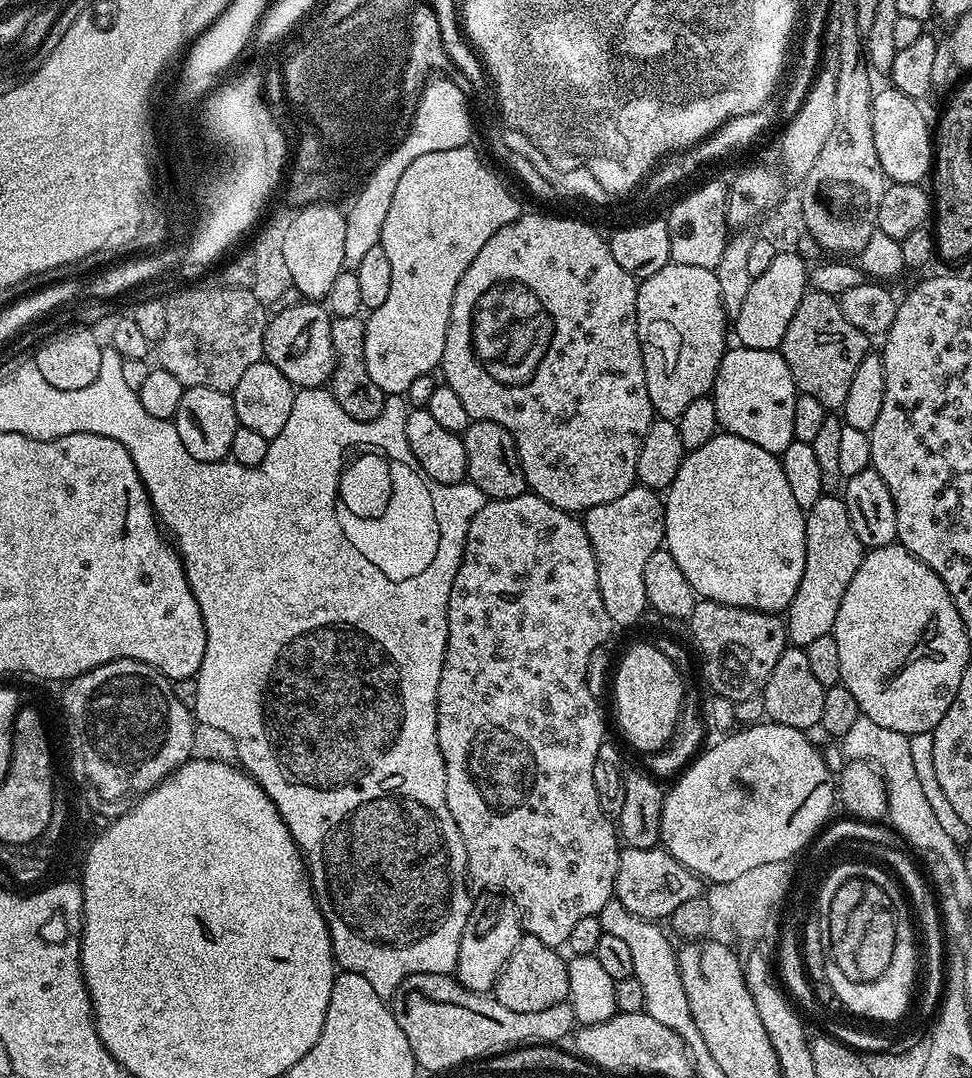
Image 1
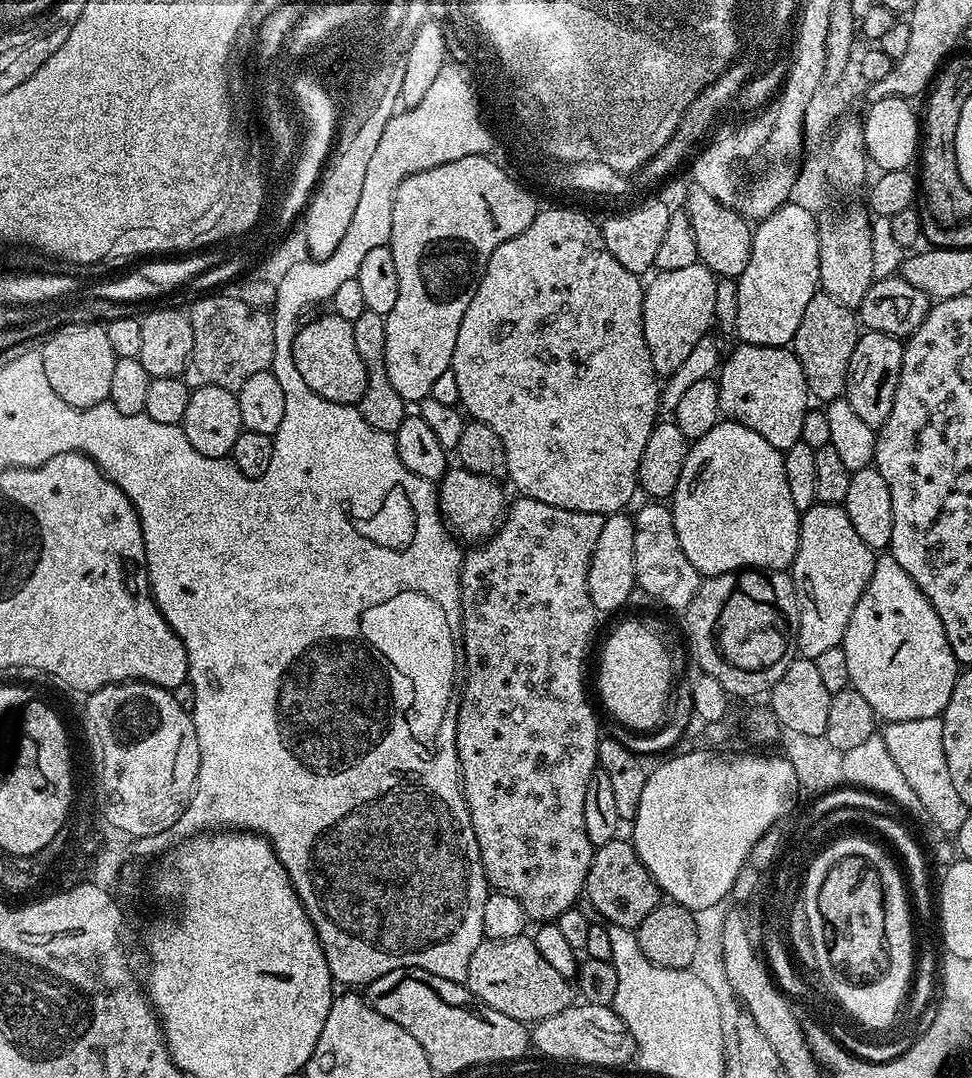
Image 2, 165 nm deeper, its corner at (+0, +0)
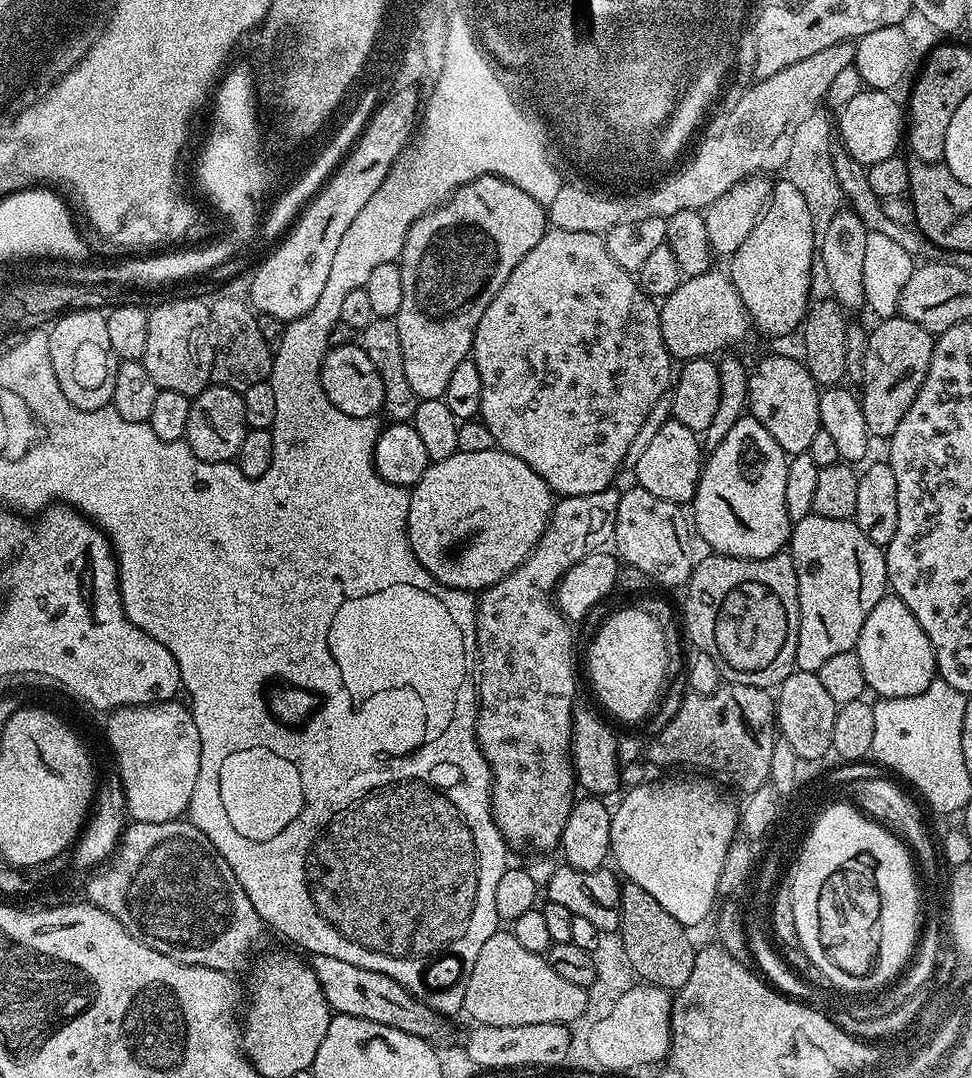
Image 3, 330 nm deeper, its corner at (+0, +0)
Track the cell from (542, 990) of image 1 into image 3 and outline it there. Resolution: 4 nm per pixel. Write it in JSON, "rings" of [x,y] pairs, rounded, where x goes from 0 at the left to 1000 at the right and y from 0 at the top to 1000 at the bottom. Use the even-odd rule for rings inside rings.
{"rings":[[[512,863],[501,874],[496,878],[496,881],[492,885],[492,889],[488,891],[488,900],[484,900],[484,911],[479,911],[479,926],[477,927],[476,938],[481,939],[481,942],[486,948],[490,950],[499,950],[500,952],[545,952],[546,950],[578,950],[588,952],[600,943],[601,938],[604,935],[604,924],[606,917],[599,914],[592,914],[585,908],[578,907],[573,900],[570,900],[568,895],[564,894],[563,890],[557,884],[540,881],[534,876],[533,870],[527,868],[526,864]]]}

